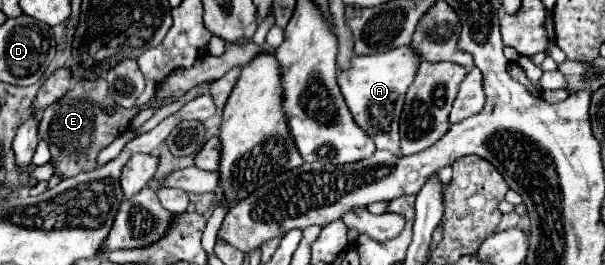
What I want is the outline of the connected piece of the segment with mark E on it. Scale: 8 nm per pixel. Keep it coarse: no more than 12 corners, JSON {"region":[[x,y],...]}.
{"region":[[105,80],[75,84],[39,120],[55,176],[97,166],[137,108]]}

